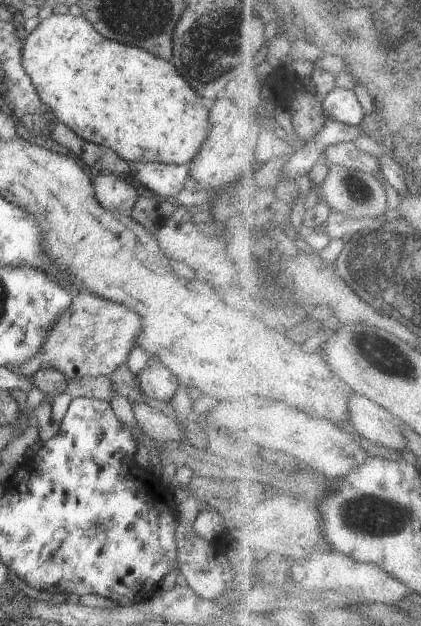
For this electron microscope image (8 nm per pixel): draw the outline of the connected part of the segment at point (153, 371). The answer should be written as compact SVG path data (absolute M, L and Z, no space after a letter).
M161 363L140 370L137 379L145 398L160 402L171 402L181 388L179 381Z

